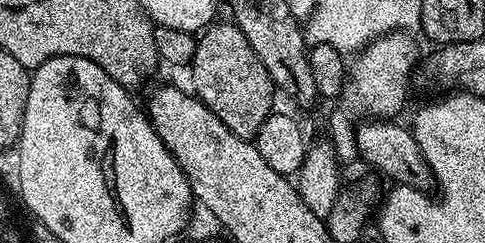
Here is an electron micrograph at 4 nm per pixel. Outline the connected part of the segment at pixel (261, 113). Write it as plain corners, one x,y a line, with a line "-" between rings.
216,21
198,35
195,43
195,55
189,67
195,97
200,98
237,136
251,140
255,133
265,124
265,120
276,109
275,94
277,88
265,72
265,64
257,60
257,52
249,48
249,40
245,40
245,32
237,28
234,21

